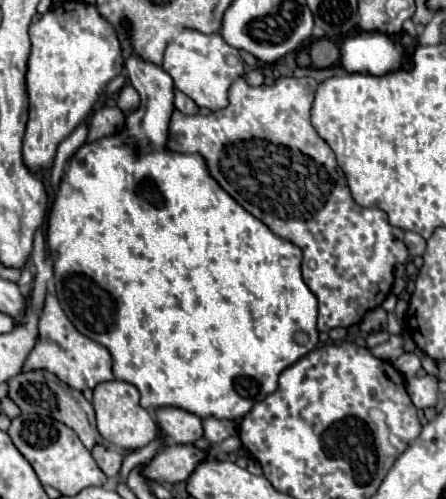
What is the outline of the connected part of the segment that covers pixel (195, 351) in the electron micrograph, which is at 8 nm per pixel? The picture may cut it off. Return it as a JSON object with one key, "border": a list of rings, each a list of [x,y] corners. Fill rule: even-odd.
{"border":[[[131,53],[125,61],[125,69],[131,85],[141,95],[141,105],[137,111],[127,113],[127,123],[121,133],[111,137],[103,137],[95,143],[81,145],[69,163],[69,171],[65,173],[57,199],[53,203],[53,211],[49,217],[47,243],[51,253],[57,253],[57,261],[53,265],[53,293],[57,295],[63,311],[69,321],[77,327],[85,337],[101,343],[109,349],[113,357],[113,375],[119,381],[131,383],[141,393],[141,405],[147,411],[157,411],[161,407],[179,407],[189,413],[199,415],[201,419],[243,419],[247,411],[259,401],[263,401],[277,387],[277,377],[297,363],[303,355],[315,349],[317,345],[317,299],[313,291],[301,279],[301,259],[303,253],[291,241],[285,241],[269,231],[259,219],[247,213],[235,199],[231,199],[219,183],[207,173],[205,161],[201,155],[181,155],[165,149],[169,117],[173,111],[173,79],[155,63],[145,61],[137,53]],[[295,331],[307,331],[311,335],[309,345],[299,347],[293,343]]]}

